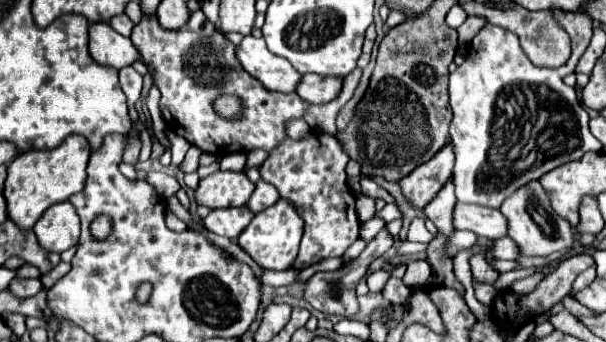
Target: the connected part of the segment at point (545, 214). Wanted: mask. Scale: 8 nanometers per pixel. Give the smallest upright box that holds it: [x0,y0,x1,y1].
[500,181,574,257]

